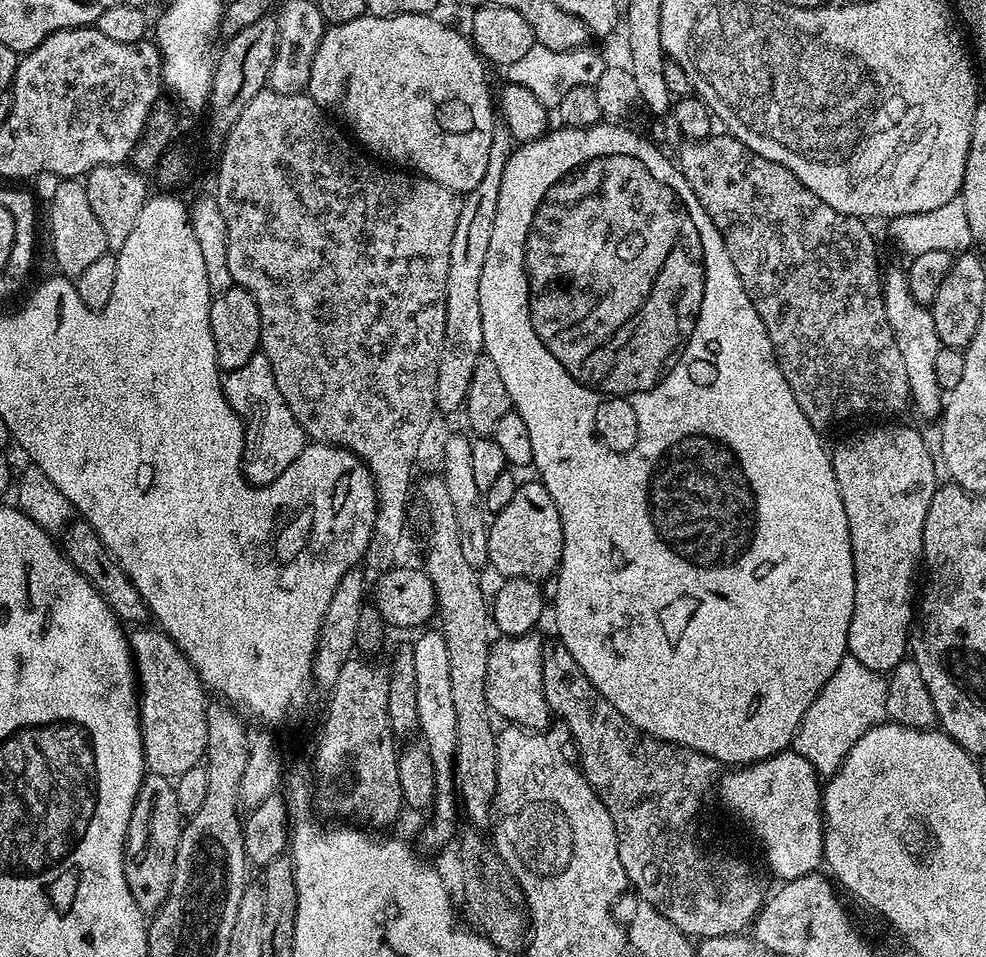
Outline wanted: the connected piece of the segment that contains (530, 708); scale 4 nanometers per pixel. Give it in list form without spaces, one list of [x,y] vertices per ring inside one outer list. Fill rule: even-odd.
[[[536,634],[526,636],[500,636],[493,639],[492,649],[486,662],[486,698],[493,713],[500,716],[512,726],[519,726],[529,730],[544,730],[550,719],[548,703],[544,697],[542,686],[542,646],[544,640]]]

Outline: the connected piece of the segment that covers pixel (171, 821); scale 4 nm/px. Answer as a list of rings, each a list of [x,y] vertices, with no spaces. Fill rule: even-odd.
[[[145,775],[130,814],[128,837],[124,843],[126,886],[130,886],[134,902],[138,902],[145,914],[154,914],[168,901],[181,827],[182,817],[173,781],[166,776]]]

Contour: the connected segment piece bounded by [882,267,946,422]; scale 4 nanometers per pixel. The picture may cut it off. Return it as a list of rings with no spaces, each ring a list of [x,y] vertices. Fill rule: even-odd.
[[[903,267],[892,268],[889,272],[887,269],[883,273],[882,291],[886,322],[890,322],[894,342],[898,342],[898,350],[902,353],[902,363],[906,366],[908,394],[911,403],[928,419],[928,422],[935,421],[944,411],[946,396],[935,374],[935,362],[942,345],[938,338],[938,330],[934,330],[932,309],[927,304],[920,304],[918,298],[914,298],[914,294],[910,294],[908,274]]]

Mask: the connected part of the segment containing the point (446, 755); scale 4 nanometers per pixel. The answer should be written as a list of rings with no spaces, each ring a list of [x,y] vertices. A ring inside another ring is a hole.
[[[433,630],[433,632],[421,631],[416,641],[410,644],[412,653],[414,654],[414,690],[418,694],[418,729],[419,735],[422,737],[423,743],[428,750],[430,762],[434,764],[436,771],[436,796],[432,800],[428,825],[420,832],[420,840],[428,848],[440,848],[443,844],[453,843],[454,837],[457,835],[456,828],[456,812],[458,816],[458,796],[454,791],[454,761],[456,758],[456,719],[454,718],[454,697],[450,695],[450,654],[446,651],[446,638],[443,632]]]

